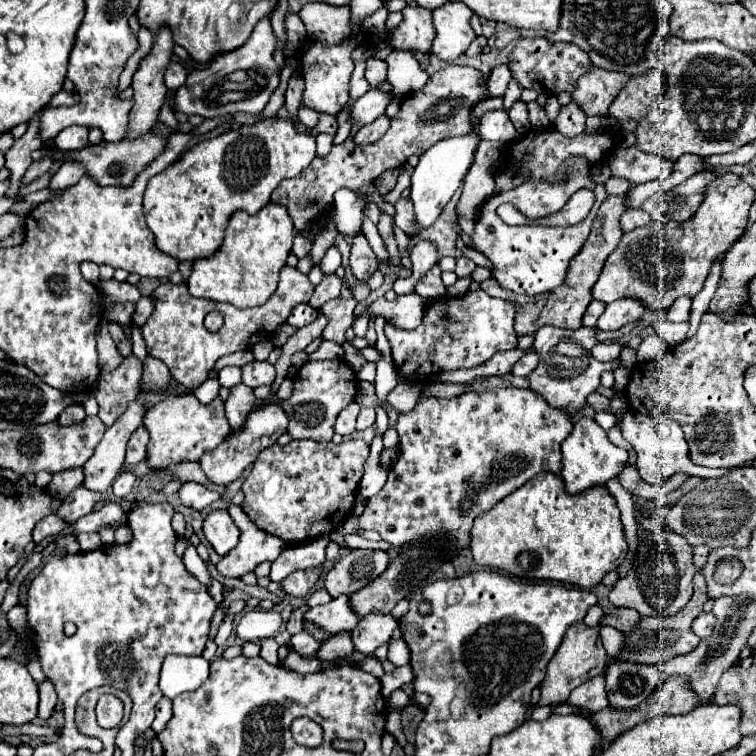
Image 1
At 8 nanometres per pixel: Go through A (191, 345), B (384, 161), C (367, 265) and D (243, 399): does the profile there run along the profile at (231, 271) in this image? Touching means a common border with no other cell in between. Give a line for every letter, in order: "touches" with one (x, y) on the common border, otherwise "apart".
A: touches (233, 304)
B: touches (288, 214)
C: apart
D: apart

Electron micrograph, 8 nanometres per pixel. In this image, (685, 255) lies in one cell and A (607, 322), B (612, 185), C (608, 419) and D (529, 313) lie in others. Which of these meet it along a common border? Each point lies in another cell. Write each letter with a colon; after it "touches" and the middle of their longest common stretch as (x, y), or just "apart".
A: touches (632, 298)
B: apart
C: apart
D: touches (603, 264)

